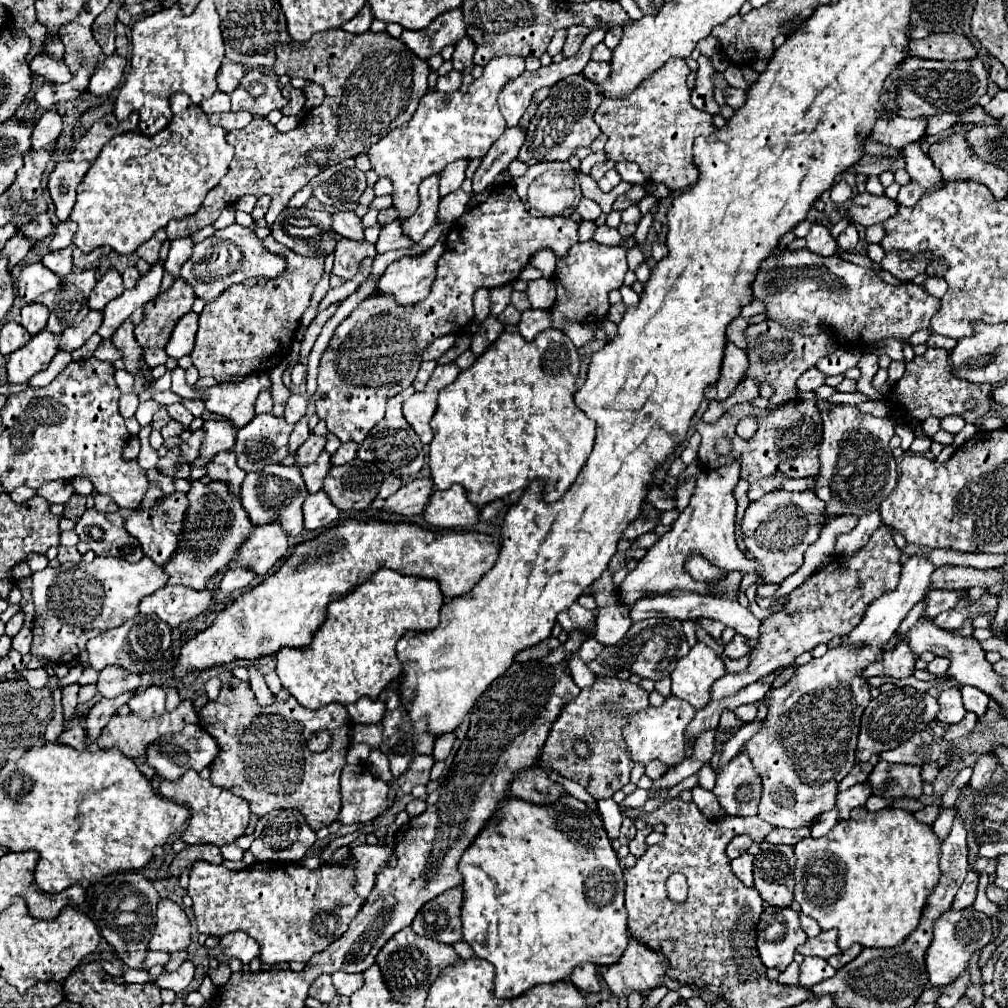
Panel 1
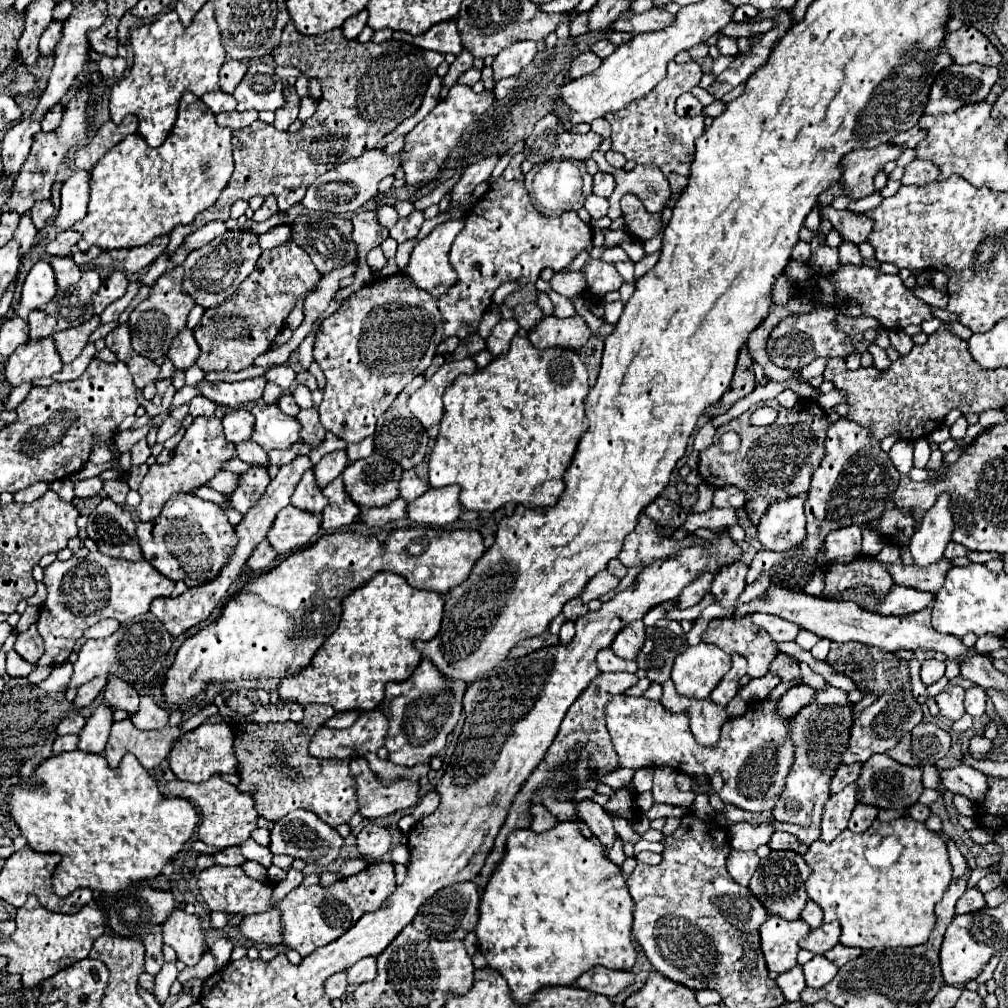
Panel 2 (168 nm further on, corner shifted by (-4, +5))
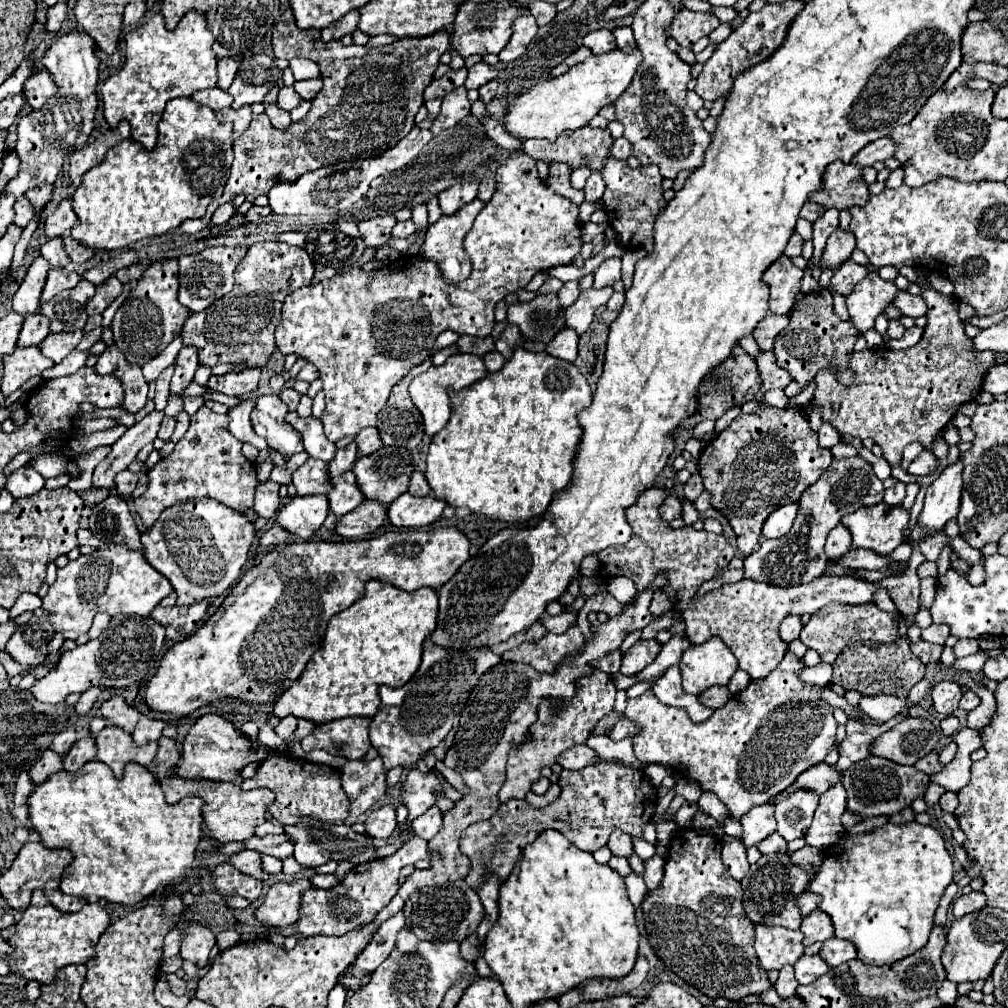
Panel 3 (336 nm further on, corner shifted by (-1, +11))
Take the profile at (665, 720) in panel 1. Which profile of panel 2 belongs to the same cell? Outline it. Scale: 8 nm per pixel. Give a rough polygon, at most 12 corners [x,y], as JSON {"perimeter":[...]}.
{"perimeter":[[615,696],[621,768],[721,774],[721,800],[771,812],[793,766],[789,718],[749,702],[699,746],[687,714]]}

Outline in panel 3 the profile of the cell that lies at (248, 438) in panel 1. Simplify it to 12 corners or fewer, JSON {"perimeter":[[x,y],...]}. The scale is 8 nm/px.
{"perimeter":[[278,394],[256,398],[254,432],[282,456],[302,452]]}

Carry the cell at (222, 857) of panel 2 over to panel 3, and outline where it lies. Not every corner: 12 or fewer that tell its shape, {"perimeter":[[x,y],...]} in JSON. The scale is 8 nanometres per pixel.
{"perimeter":[[240,850],[228,858],[234,868],[268,880],[270,876],[260,866],[260,854]]}

